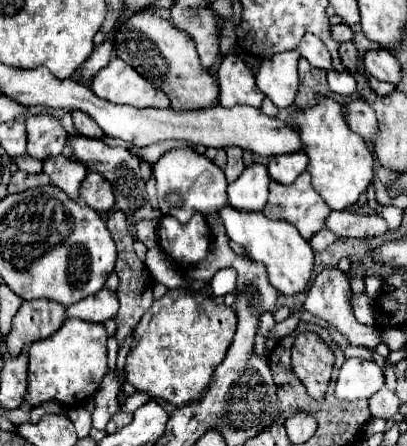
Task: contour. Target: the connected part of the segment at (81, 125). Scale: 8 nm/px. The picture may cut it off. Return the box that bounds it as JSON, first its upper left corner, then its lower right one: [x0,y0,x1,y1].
[71,111,103,139]

